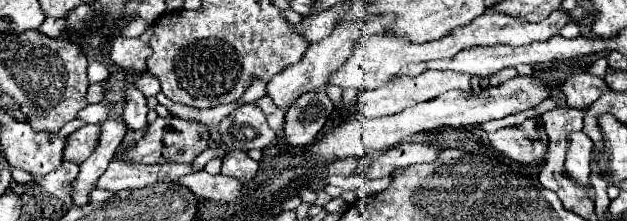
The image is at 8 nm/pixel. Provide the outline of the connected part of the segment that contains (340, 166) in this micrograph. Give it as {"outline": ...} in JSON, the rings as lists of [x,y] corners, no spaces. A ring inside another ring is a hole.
{"outline":[[[365,157],[365,159],[343,159],[343,161],[335,161],[335,163],[331,163],[331,165],[327,165],[327,173],[329,175],[353,175],[353,173],[357,173],[357,163],[359,161],[371,161],[369,157]]]}

